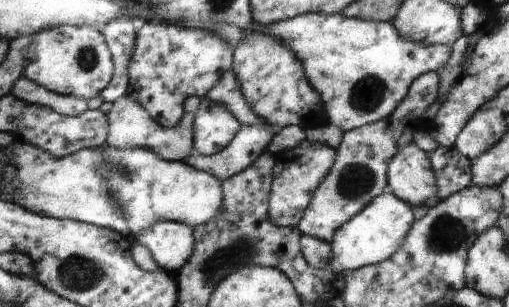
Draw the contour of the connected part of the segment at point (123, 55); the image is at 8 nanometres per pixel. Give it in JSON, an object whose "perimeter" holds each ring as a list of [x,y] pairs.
{"perimeter":[[[123,17],[104,28],[114,63],[115,76],[111,86],[101,94],[105,101],[116,102],[127,96],[131,86],[131,65],[138,45],[137,33],[141,23],[132,17]]]}

